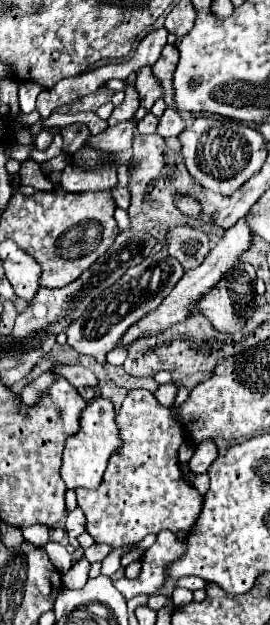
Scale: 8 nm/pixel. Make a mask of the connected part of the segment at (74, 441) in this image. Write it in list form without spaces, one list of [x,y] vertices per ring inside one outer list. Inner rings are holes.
[[[94,398],[82,412],[82,426],[80,432],[72,438],[68,438],[66,442],[66,450],[64,450],[64,458],[62,458],[62,468],[60,468],[60,476],[64,480],[64,484],[70,490],[78,490],[78,488],[86,488],[86,490],[94,490],[102,484],[102,474],[106,470],[106,462],[112,458],[112,454],[118,452],[118,446],[122,446],[120,434],[118,434],[118,426],[114,422],[114,406],[108,398]]]

